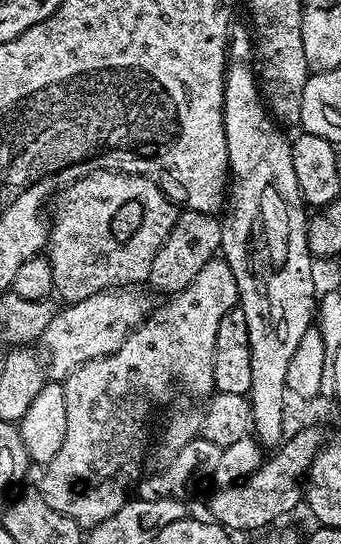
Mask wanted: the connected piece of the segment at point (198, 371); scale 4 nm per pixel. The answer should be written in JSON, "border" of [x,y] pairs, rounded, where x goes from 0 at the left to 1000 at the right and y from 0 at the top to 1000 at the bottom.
{"border":[[[633,472],[613,478],[601,487],[601,494],[589,494],[589,502],[578,502],[578,509],[566,509],[566,517],[537,535],[525,535],[499,544],[408,603],[402,599],[372,612],[372,619],[358,634],[326,653],[290,654],[282,660],[249,664],[232,671],[217,684],[182,700],[191,730],[191,765],[194,787],[191,807],[179,816],[176,831],[155,840],[150,851],[135,853],[132,866],[144,871],[126,881],[126,895],[120,908],[126,915],[150,919],[155,930],[182,936],[191,921],[202,915],[202,906],[238,906],[249,921],[267,919],[267,908],[282,901],[279,893],[302,888],[311,881],[337,881],[358,866],[372,866],[387,858],[390,864],[408,866],[419,857],[443,858],[440,862],[463,862],[499,849],[504,829],[504,809],[466,807],[469,789],[452,781],[460,767],[455,759],[525,759],[545,763],[557,754],[581,750],[598,754],[601,743],[633,724],[630,717],[630,636],[636,634],[636,608],[648,597],[654,585],[666,581],[669,568],[683,566],[686,553],[695,548],[695,533],[689,517],[674,500],[674,487],[651,472]]]}

